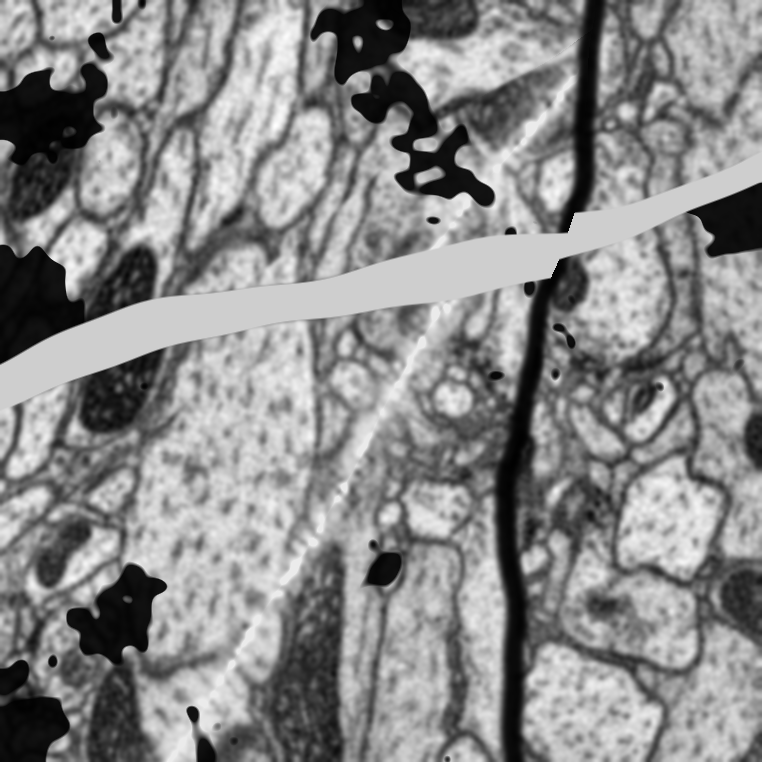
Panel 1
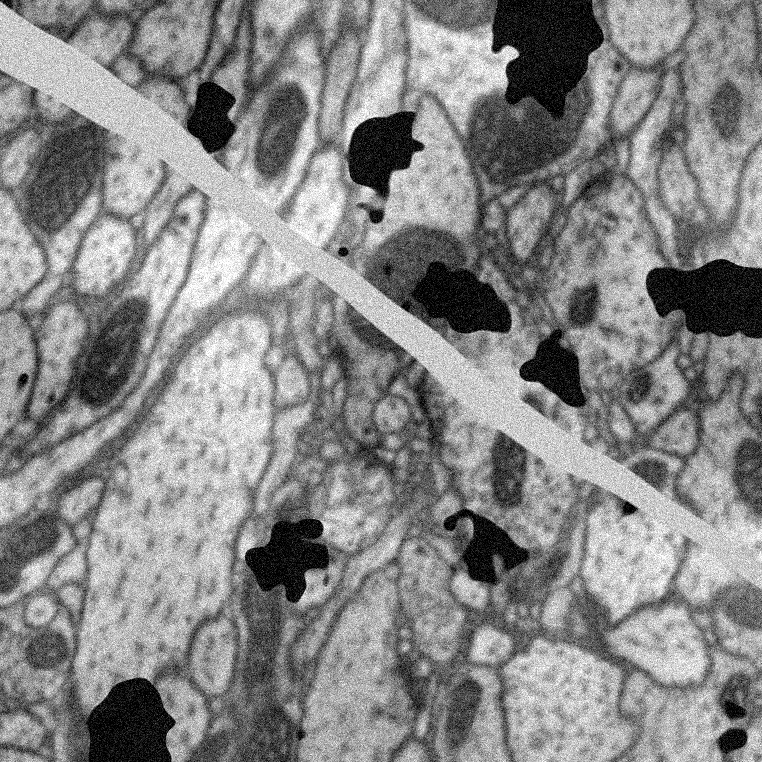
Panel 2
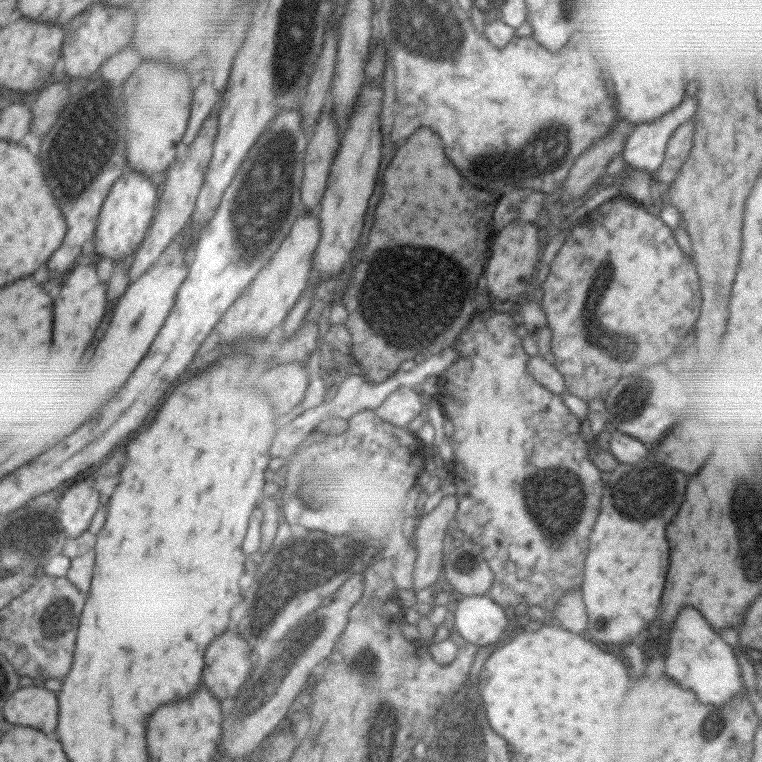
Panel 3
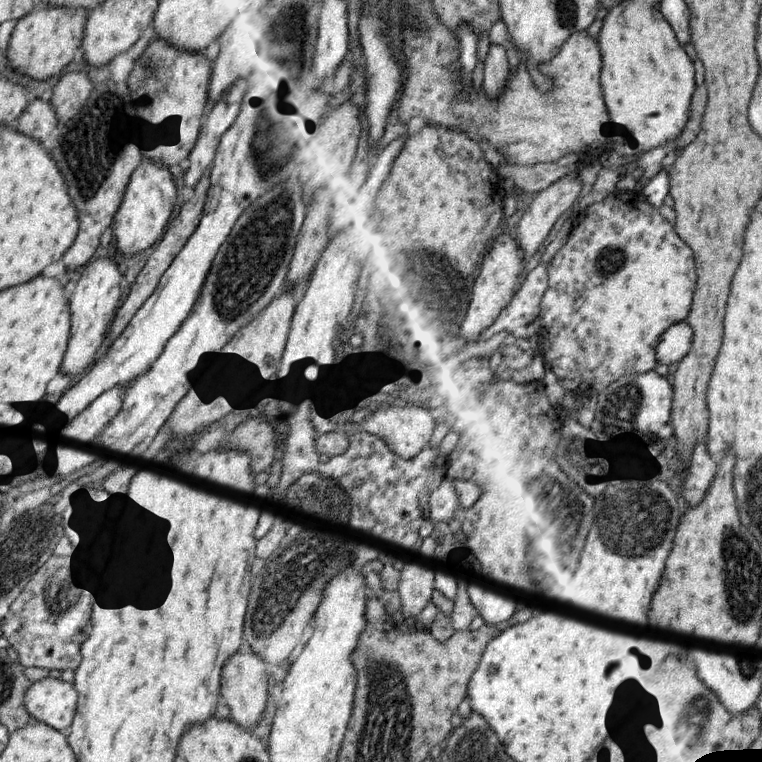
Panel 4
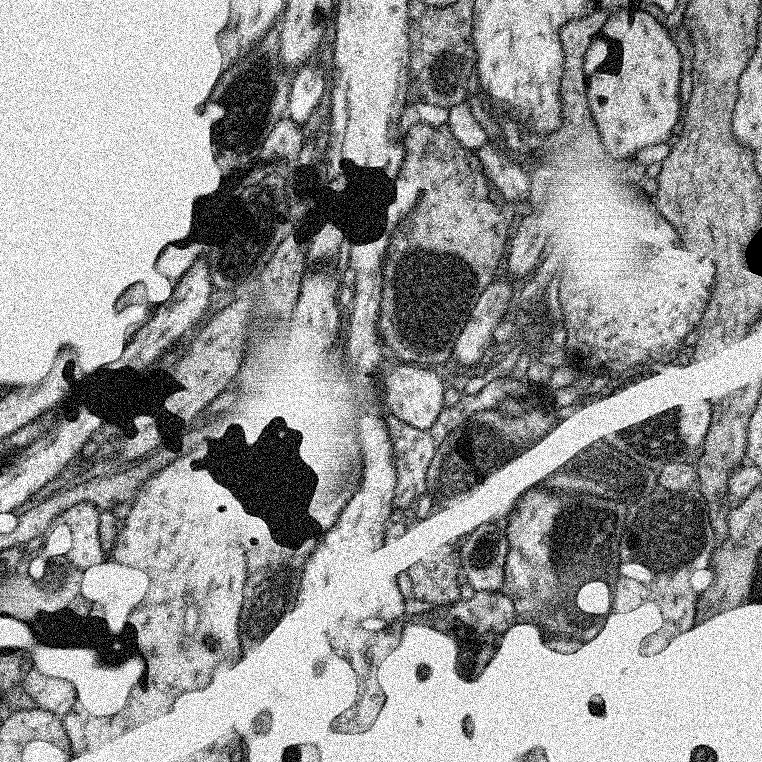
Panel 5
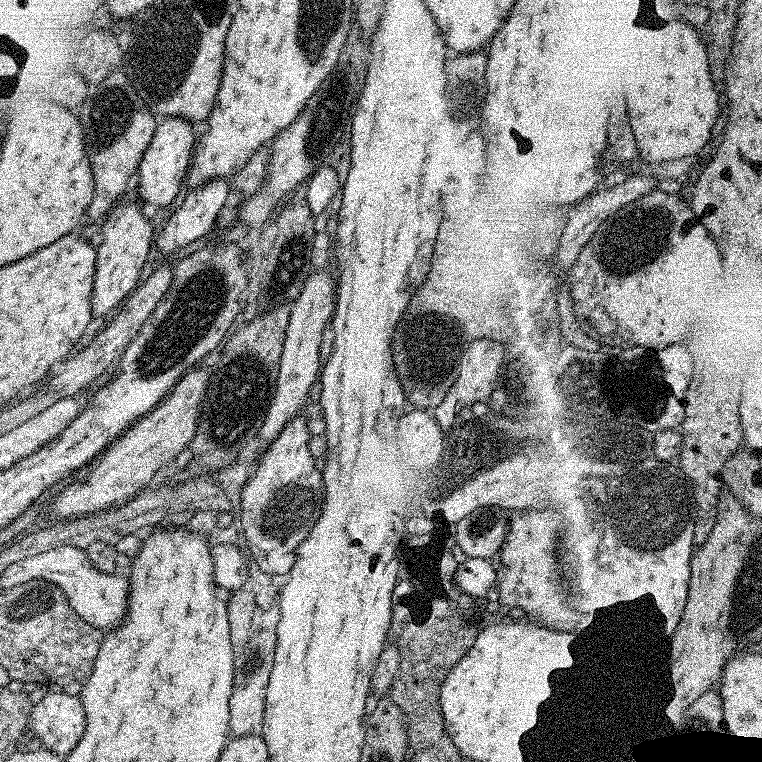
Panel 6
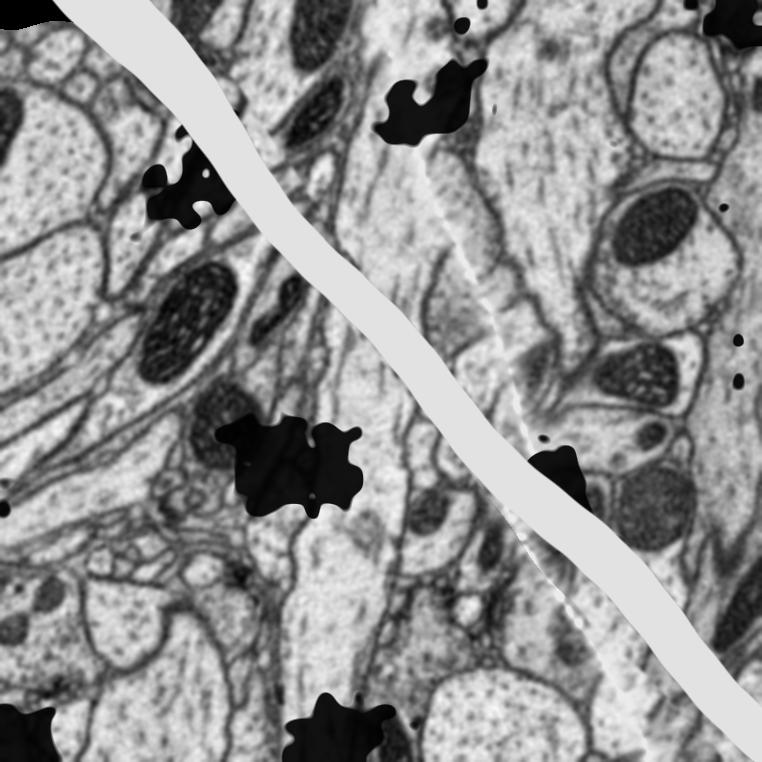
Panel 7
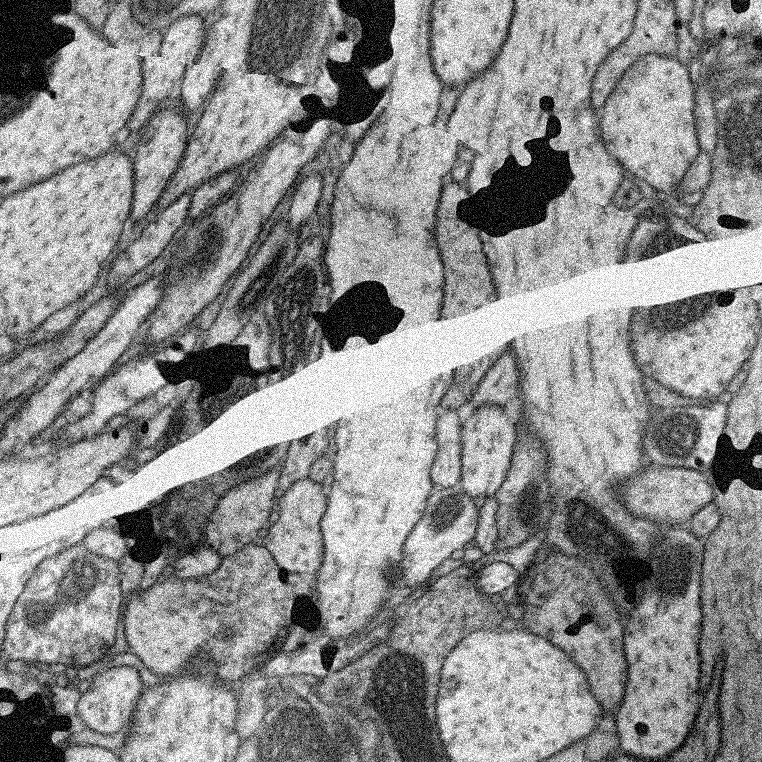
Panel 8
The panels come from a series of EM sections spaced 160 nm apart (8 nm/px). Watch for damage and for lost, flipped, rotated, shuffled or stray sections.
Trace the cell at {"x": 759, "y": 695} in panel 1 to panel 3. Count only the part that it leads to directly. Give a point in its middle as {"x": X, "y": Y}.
{"x": 676, "y": 757}

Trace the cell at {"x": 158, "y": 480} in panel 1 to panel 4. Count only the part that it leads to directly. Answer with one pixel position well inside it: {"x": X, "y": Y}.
{"x": 173, "y": 607}

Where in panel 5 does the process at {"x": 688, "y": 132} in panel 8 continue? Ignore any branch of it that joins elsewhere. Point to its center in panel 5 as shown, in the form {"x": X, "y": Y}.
{"x": 631, "y": 69}

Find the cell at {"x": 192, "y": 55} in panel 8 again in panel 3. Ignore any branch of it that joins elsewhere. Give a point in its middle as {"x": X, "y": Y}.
{"x": 124, "y": 222}

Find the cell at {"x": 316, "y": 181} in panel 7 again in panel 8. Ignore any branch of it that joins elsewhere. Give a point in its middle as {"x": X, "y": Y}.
{"x": 306, "y": 200}

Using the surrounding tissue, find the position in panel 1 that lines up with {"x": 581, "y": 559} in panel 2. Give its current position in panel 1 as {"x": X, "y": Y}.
{"x": 598, "y": 551}

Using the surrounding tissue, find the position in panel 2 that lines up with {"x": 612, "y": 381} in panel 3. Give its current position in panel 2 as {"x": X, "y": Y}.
{"x": 617, "y": 374}

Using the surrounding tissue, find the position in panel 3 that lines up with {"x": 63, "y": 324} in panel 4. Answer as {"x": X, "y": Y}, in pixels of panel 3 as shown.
{"x": 60, "y": 303}

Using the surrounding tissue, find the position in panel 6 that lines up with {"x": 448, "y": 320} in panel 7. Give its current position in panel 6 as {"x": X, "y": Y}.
{"x": 437, "y": 365}

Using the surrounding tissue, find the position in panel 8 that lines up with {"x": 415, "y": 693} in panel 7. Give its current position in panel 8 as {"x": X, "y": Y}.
{"x": 435, "y": 662}

